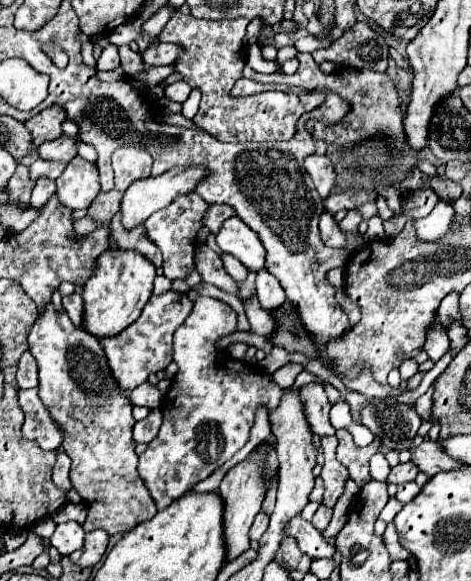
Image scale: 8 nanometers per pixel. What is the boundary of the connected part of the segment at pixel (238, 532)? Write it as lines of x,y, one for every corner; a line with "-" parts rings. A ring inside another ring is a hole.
254,451
246,461
234,465
220,483
220,497
222,497
222,503
224,503
222,523
224,523
224,535
226,535
226,553
228,553
226,559
228,559
228,563
234,561
238,555
242,555
250,547
248,529
250,529
250,523
254,521
254,517
258,515
258,511
262,507
262,501
264,501
264,493
266,493
264,491
262,465
260,465
262,459
264,459
264,455

